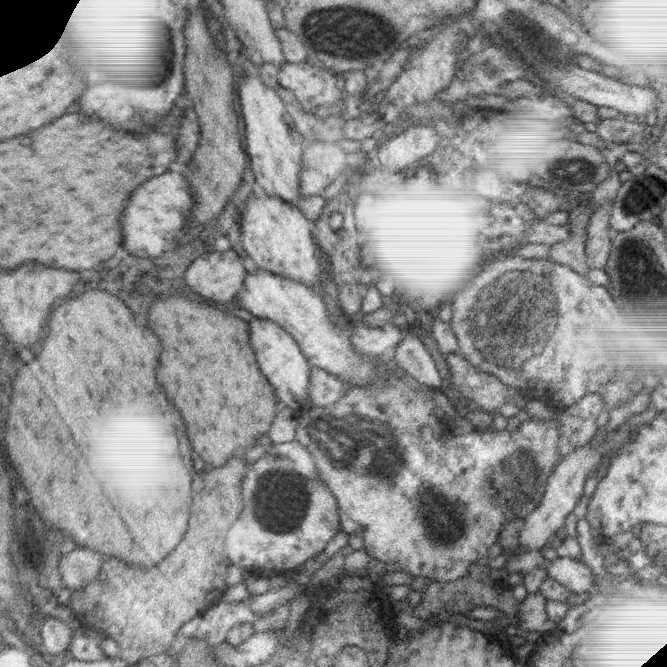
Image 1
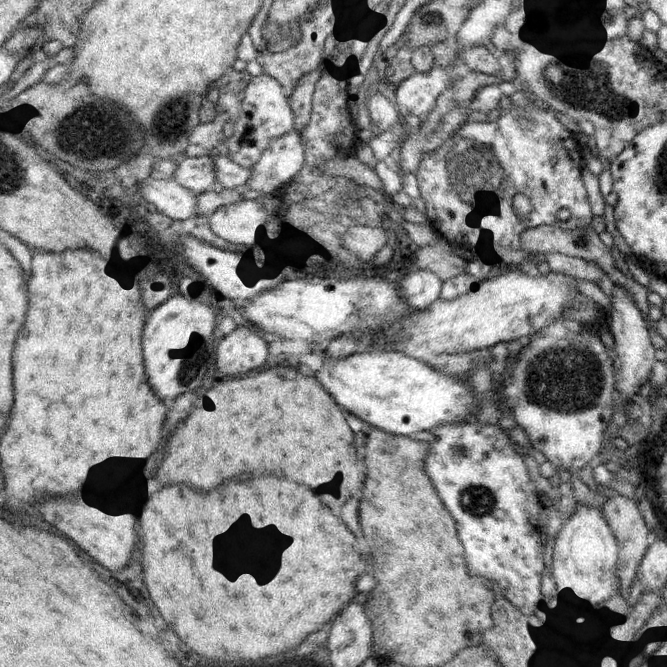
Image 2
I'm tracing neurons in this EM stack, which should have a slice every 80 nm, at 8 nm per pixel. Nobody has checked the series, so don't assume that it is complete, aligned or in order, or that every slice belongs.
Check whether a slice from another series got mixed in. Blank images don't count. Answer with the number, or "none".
none

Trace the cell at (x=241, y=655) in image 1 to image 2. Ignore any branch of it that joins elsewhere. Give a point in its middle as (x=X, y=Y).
(x=584, y=557)

